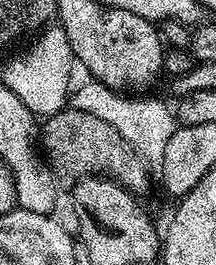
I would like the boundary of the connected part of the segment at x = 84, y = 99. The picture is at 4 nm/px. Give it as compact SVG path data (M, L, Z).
M97 81L82 83L73 88L72 106L78 111L92 113L92 117L100 117L100 121L108 121L124 142L129 143L143 159L151 164L161 164L164 149L168 145L168 137L172 137L176 126L176 115L166 103L158 99L142 99L146 97L131 97L129 94L114 91L108 85Z

